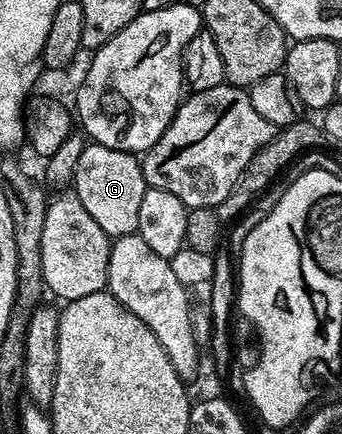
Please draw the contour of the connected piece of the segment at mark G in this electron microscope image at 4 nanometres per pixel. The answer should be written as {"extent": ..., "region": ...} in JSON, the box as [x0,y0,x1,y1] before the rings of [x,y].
{"extent":[72,142,148,239],"region":[[[90,142],[76,160],[76,172],[72,179],[72,193],[84,204],[88,216],[104,228],[111,239],[138,233],[140,203],[148,189],[142,164],[137,154],[129,154],[116,148],[108,148],[99,142]]]}

